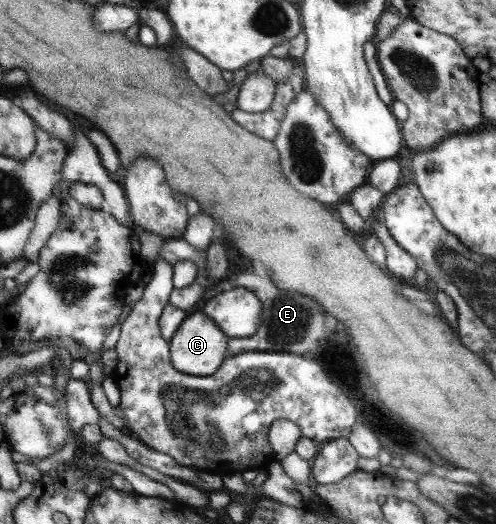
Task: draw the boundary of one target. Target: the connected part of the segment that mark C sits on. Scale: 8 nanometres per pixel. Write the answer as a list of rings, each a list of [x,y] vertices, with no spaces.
[[[202,312],[186,316],[169,340],[169,361],[178,371],[190,376],[205,377],[214,374],[226,354],[228,338]]]

